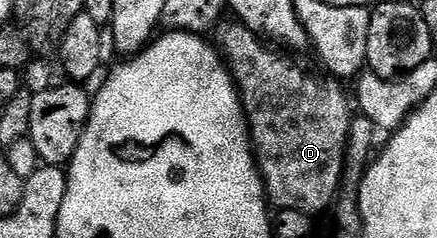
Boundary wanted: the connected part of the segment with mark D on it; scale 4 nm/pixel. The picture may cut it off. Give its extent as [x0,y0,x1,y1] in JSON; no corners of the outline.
[216,22,352,218]

